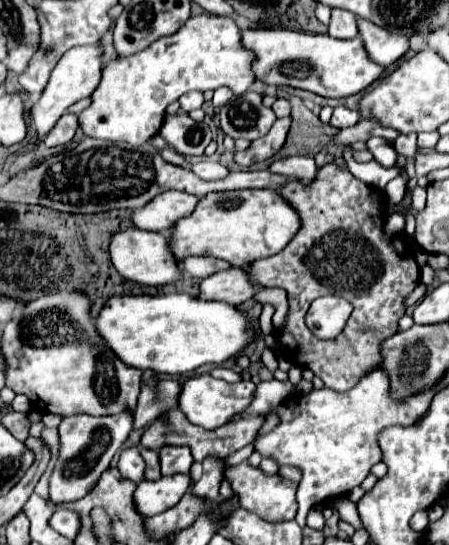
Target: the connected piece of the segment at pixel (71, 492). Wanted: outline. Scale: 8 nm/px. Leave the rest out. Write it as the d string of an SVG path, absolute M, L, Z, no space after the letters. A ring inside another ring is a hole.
M128 411L112 417L92 417L92 415L72 415L64 417L60 433L60 455L50 477L50 505L70 503L86 497L90 489L98 483L98 477L110 467L112 457L122 447L132 431L132 415Z

